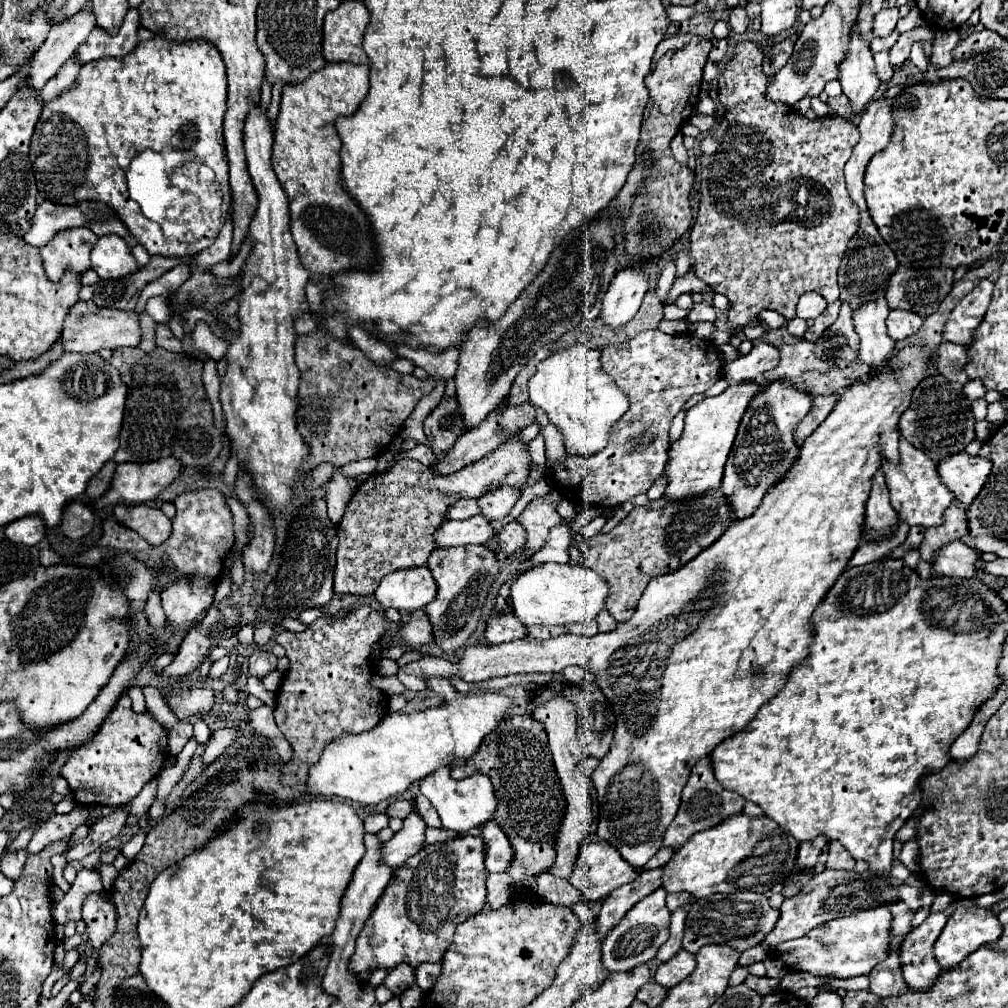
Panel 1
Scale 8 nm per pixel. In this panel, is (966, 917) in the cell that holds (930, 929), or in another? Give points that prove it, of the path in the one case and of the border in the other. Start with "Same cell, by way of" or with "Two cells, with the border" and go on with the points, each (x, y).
Two cells, with the border (940, 969), (937, 961), (934, 961), (934, 943), (941, 935), (949, 916), (955, 910), (964, 906), (969, 900)

